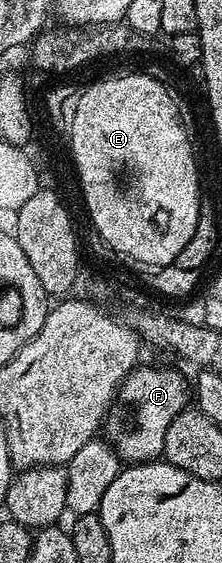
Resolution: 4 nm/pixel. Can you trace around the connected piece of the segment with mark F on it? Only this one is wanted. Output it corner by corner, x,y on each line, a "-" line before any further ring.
136,366
118,386
113,407
104,421
104,439
113,448
119,461
127,465
156,460
164,450
164,434
172,418
180,414
192,400
192,388
174,368
142,368

